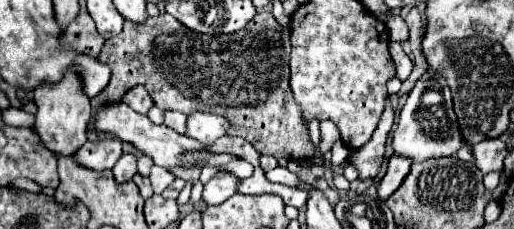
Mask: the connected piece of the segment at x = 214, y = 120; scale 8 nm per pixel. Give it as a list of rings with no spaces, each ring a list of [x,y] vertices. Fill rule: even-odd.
[[[195,110],[193,114],[187,114],[187,136],[201,142],[203,146],[211,146],[217,138],[225,136],[229,128],[229,120],[221,118],[219,114],[205,114],[201,110]]]

